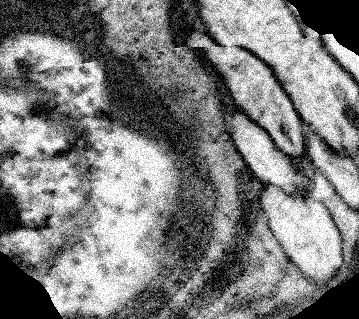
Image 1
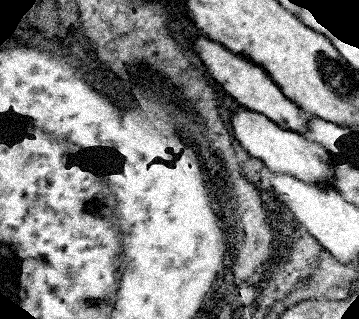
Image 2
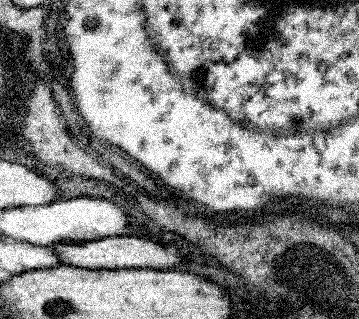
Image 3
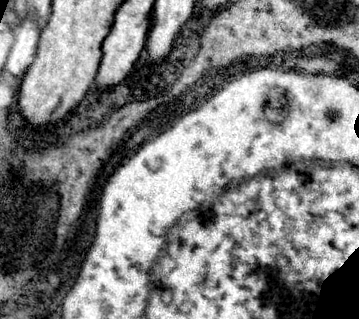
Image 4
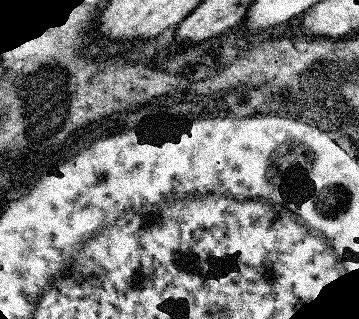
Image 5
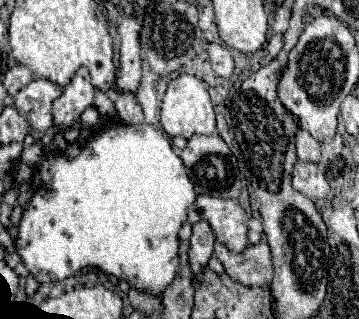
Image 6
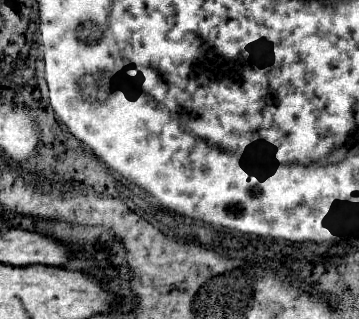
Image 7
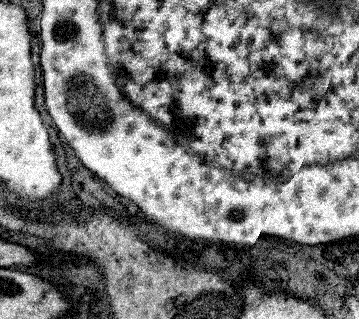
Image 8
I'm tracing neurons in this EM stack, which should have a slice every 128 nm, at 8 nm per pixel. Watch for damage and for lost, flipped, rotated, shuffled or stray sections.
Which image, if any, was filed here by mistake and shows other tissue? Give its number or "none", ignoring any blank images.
6

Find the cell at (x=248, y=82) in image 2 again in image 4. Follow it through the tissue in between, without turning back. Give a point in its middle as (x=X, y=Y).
(x=120, y=49)

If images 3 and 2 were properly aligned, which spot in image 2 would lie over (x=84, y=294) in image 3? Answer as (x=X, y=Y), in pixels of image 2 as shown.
(x=331, y=94)

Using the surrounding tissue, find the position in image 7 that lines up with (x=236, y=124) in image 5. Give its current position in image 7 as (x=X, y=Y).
(x=113, y=152)

